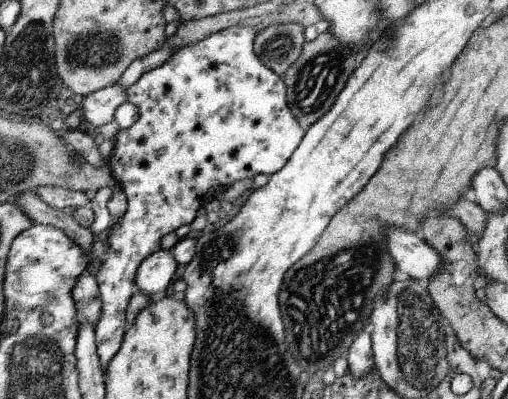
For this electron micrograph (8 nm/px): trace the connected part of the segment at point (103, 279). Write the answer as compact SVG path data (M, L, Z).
M231 26L221 31L217 31L206 37L204 40L198 41L190 46L183 46L175 49L173 55L161 65L151 71L145 72L131 87L127 88L127 101L133 103L138 109L139 119L127 129L120 129L119 133L113 138L115 147L113 153L107 158L106 165L111 169L116 185L119 185L125 195L127 195L128 207L126 212L118 220L112 223L109 230L109 248L103 257L102 264L96 273L96 280L100 288L100 297L103 300L103 309L101 310L101 319L96 325L96 350L99 361L103 365L103 372L107 369L107 365L111 363L113 357L120 351L121 343L124 343L125 333L129 327L128 320L125 319L125 311L128 309L129 301L138 292L135 287L137 271L140 269L144 259L149 258L156 251L161 250L161 239L175 231L181 225L190 224L196 217L197 211L204 207L205 203L212 201L220 193L223 193L230 185L239 179L251 179L256 175L273 175L282 167L285 167L291 154L299 147L306 130L300 127L299 122L295 119L293 113L289 109L287 103L287 88L283 83L283 78L273 73L269 67L265 67L256 54L256 47L253 45L259 30L257 27Z

